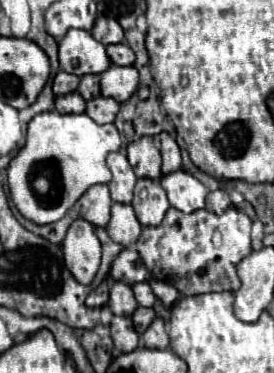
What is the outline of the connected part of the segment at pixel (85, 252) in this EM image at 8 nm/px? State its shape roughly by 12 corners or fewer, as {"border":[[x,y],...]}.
{"border":[[77,218],[61,244],[65,266],[91,284],[101,264],[95,226]]}

